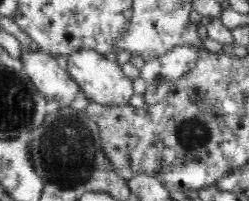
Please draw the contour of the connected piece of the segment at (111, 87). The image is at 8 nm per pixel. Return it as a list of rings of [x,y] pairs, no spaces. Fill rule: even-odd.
[[[80,49],[68,56],[68,74],[79,85],[91,102],[102,106],[116,107],[129,105],[134,96],[133,81],[126,77],[113,57],[107,57],[90,49]]]

